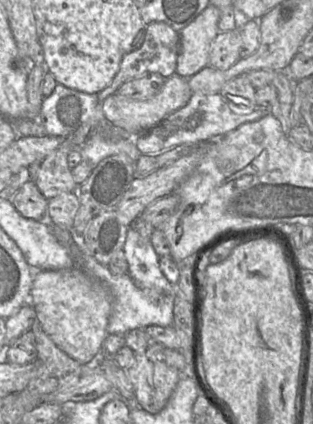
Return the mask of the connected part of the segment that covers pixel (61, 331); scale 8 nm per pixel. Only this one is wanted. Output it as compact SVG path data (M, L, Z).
M81 267L35 271L29 303L43 331L60 350L82 365L94 363L99 358L108 335L112 301L108 292Z

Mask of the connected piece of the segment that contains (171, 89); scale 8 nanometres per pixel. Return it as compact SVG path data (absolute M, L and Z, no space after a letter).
M174 73L166 78L160 92L152 98L139 101L114 93L105 99L102 104L102 110L111 126L122 128L131 136L136 137L158 125L169 114L186 106L192 95L193 92L189 86L188 79Z

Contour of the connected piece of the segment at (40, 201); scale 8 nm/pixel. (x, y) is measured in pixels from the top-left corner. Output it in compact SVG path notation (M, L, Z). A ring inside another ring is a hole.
M32 180L25 182L10 201L25 218L39 221L47 217L48 200Z

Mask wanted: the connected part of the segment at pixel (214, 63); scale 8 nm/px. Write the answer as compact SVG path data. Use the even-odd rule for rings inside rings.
M237 28L220 32L215 37L209 52L209 66L227 70L240 58L241 38Z

